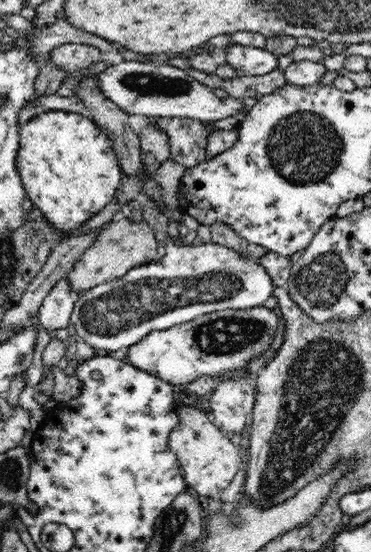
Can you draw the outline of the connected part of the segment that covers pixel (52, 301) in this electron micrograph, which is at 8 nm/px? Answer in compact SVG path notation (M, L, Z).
M64 276L48 292L38 311L38 321L50 335L68 334L72 330L71 313L75 304L68 278Z

